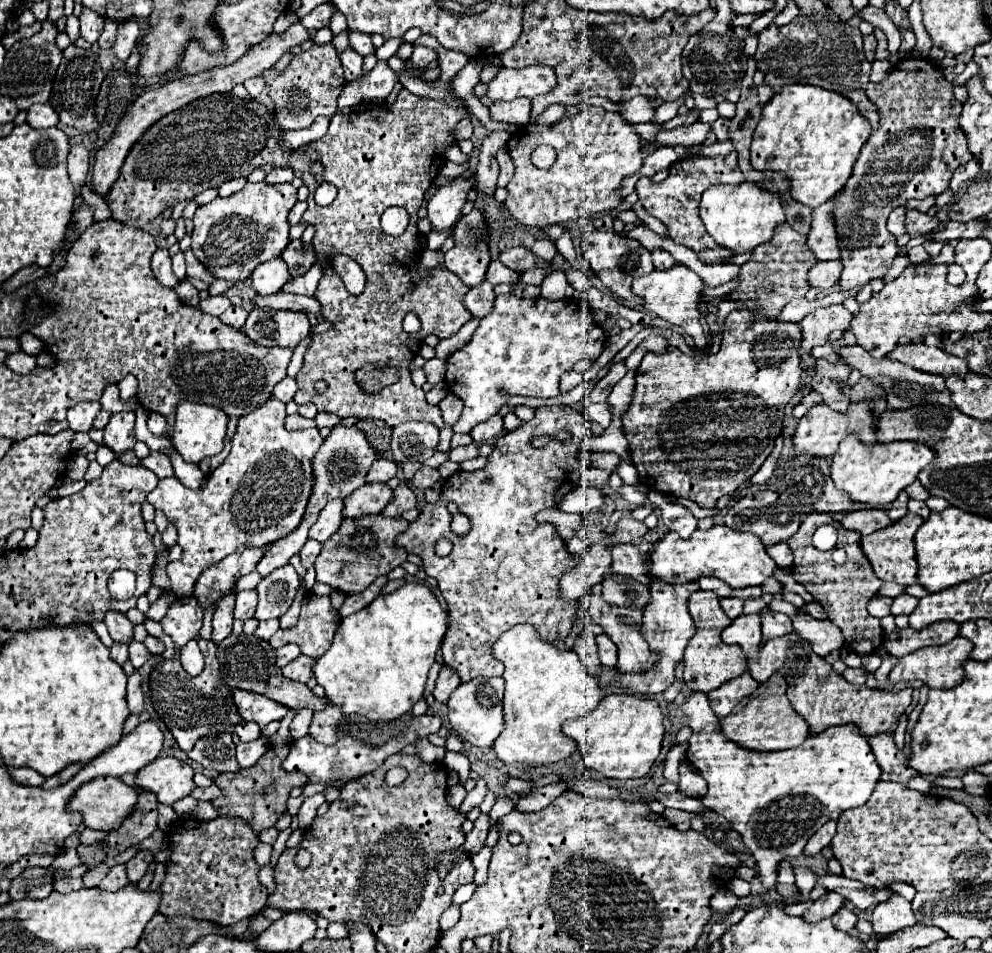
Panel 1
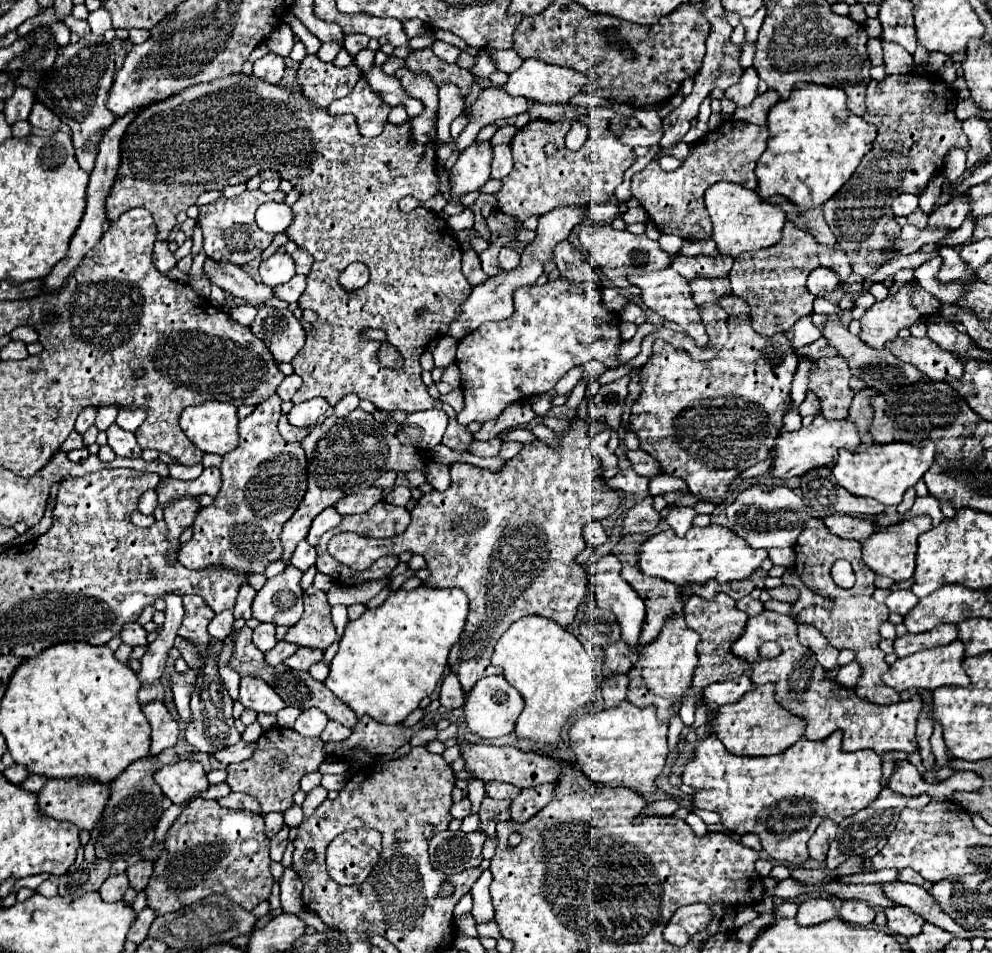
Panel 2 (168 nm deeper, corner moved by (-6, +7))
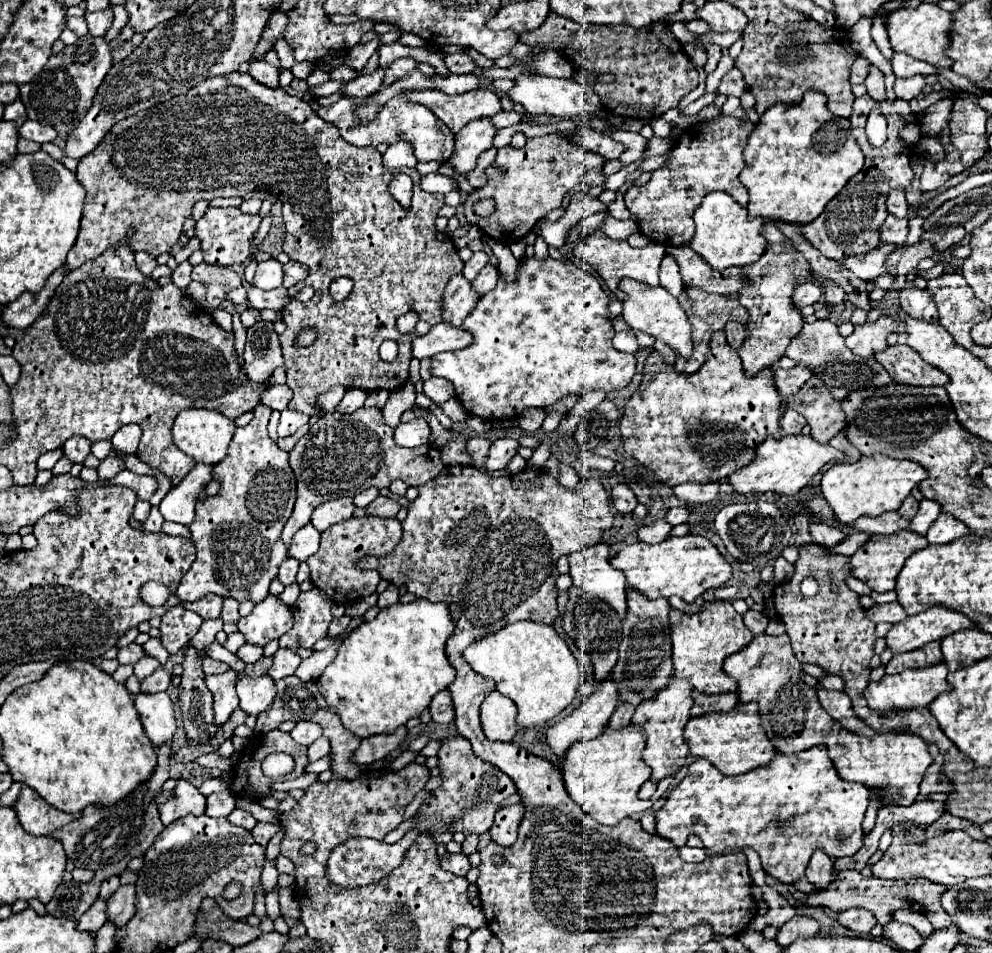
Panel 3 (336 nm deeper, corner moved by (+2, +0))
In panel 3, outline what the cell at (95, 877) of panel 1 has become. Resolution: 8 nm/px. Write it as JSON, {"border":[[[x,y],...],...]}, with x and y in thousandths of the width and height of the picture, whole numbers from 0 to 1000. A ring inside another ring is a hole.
{"border":[[[115,918],[115,920],[111,920],[111,922],[107,922],[107,924],[103,924],[103,931],[101,931],[101,943],[111,943],[115,937],[117,937],[117,933],[121,931],[121,922]]]}

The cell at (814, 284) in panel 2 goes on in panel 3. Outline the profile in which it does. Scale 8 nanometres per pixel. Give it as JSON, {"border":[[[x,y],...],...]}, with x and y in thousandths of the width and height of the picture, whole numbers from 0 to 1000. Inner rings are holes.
{"border":[[[810,297],[804,299],[798,307],[798,318],[806,324],[813,320],[825,320],[829,314],[829,303],[823,297]]]}

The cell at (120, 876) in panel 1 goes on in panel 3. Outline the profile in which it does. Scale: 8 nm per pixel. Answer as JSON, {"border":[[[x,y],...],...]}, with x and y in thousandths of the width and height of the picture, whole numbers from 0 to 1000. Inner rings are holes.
{"border":[[[99,943],[77,969],[77,975],[97,979],[107,969],[107,945]]]}

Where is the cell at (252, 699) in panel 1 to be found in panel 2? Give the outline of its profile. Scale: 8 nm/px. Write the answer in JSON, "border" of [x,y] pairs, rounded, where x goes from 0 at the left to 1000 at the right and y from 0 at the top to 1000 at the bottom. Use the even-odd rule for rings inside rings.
{"border":[[[246,709],[242,714],[242,737],[246,743],[268,749],[280,749],[280,745],[288,741],[286,735],[266,714],[256,709]]]}

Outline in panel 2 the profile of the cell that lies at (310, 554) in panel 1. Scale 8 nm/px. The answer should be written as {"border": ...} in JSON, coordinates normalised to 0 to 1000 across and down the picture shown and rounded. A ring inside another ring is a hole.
{"border":[[[304,567],[304,569],[298,573],[292,592],[298,594],[298,596],[302,596],[304,600],[308,600],[313,594],[319,592],[319,575],[317,575],[315,571],[310,571],[310,567]]]}

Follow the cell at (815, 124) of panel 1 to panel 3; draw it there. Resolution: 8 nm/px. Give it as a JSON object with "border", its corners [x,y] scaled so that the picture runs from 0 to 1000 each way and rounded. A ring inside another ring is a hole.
{"border":[[[813,95],[804,110],[780,110],[774,114],[762,129],[758,144],[750,154],[750,169],[754,175],[748,177],[746,190],[756,203],[754,224],[772,232],[804,236],[821,232],[837,213],[837,209],[841,209],[843,203],[847,203],[847,198],[871,175],[871,163],[857,140],[857,127],[841,123],[835,116],[833,102],[827,95]]]}

